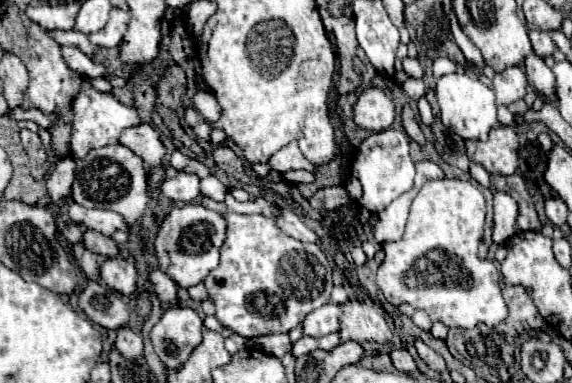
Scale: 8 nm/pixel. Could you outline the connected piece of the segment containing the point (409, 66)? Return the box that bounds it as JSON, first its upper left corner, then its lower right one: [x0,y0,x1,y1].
[402,58,424,78]

